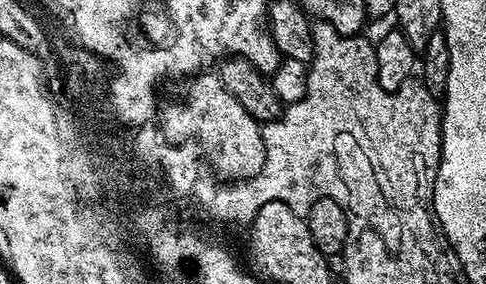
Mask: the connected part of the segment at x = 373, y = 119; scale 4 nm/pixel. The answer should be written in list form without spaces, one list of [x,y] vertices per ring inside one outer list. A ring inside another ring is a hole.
[[[317,21],[313,23],[313,62],[308,64],[309,76],[307,77],[307,93],[302,99],[298,99],[295,103],[290,103],[284,108],[284,111],[277,119],[271,120],[264,124],[261,128],[261,137],[265,146],[265,160],[263,161],[263,169],[259,169],[259,173],[250,179],[238,179],[222,183],[219,187],[199,187],[196,186],[196,192],[192,196],[195,202],[205,211],[210,211],[217,219],[222,219],[225,223],[245,223],[244,225],[252,224],[253,218],[259,213],[259,209],[263,205],[267,205],[271,201],[283,202],[284,199],[289,199],[293,203],[293,187],[301,187],[301,191],[305,191],[305,187],[309,187],[309,191],[305,191],[305,195],[325,195],[329,198],[334,198],[335,201],[343,205],[352,212],[348,216],[349,223],[361,223],[355,227],[349,227],[350,236],[356,233],[363,233],[361,237],[351,237],[358,252],[364,253],[367,249],[380,249],[381,236],[393,237],[393,229],[389,229],[389,225],[393,227],[393,223],[401,225],[401,223],[417,223],[415,219],[421,219],[423,215],[427,219],[433,218],[431,210],[433,206],[433,182],[437,176],[437,166],[441,160],[441,112],[442,104],[439,102],[438,96],[429,90],[429,87],[420,78],[414,77],[406,81],[402,87],[395,93],[390,93],[383,89],[383,85],[379,85],[377,80],[377,49],[372,42],[361,39],[362,37],[354,37],[339,33],[337,27],[332,27],[330,23]],[[363,185],[371,185],[371,191],[363,191]]]

